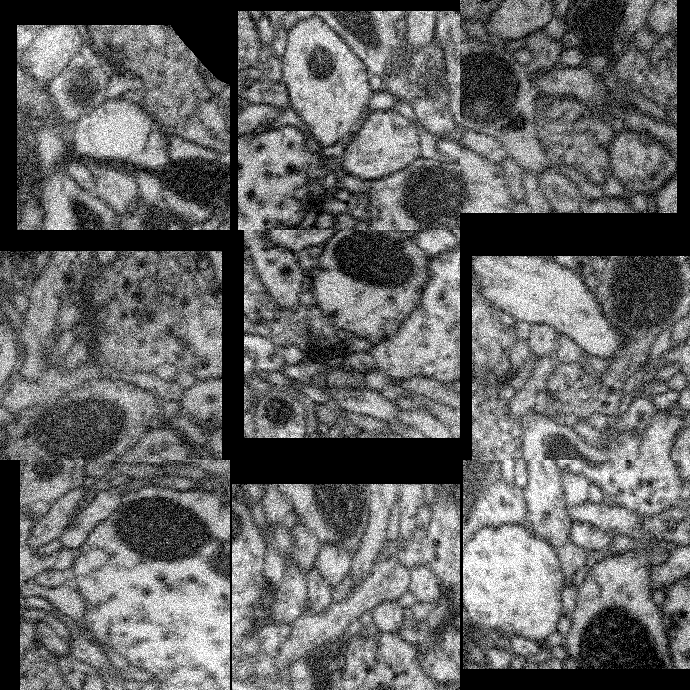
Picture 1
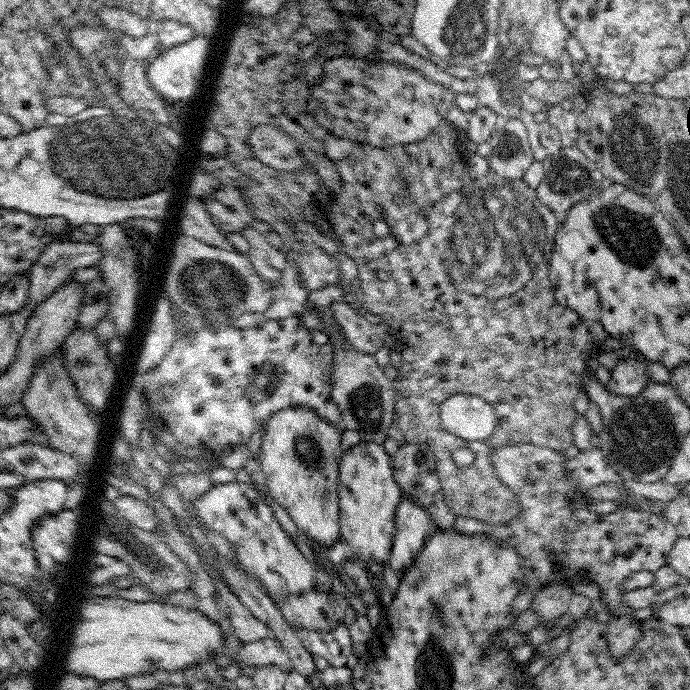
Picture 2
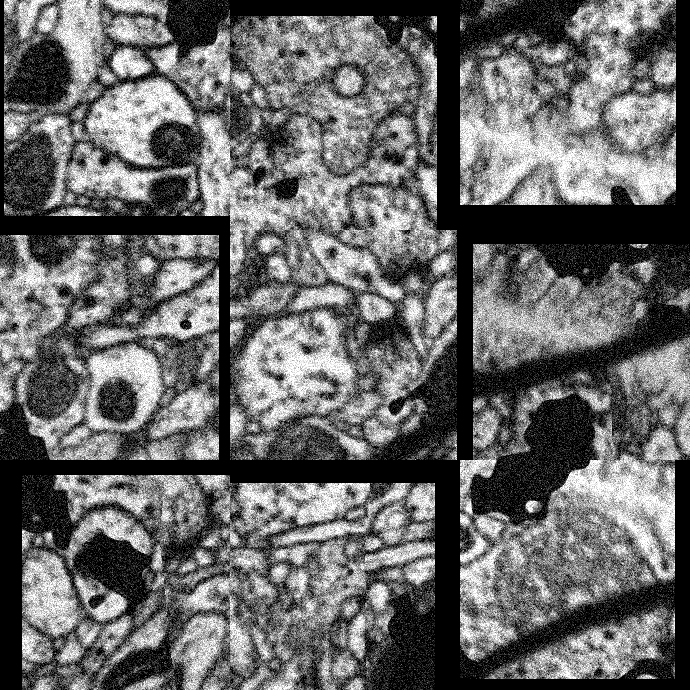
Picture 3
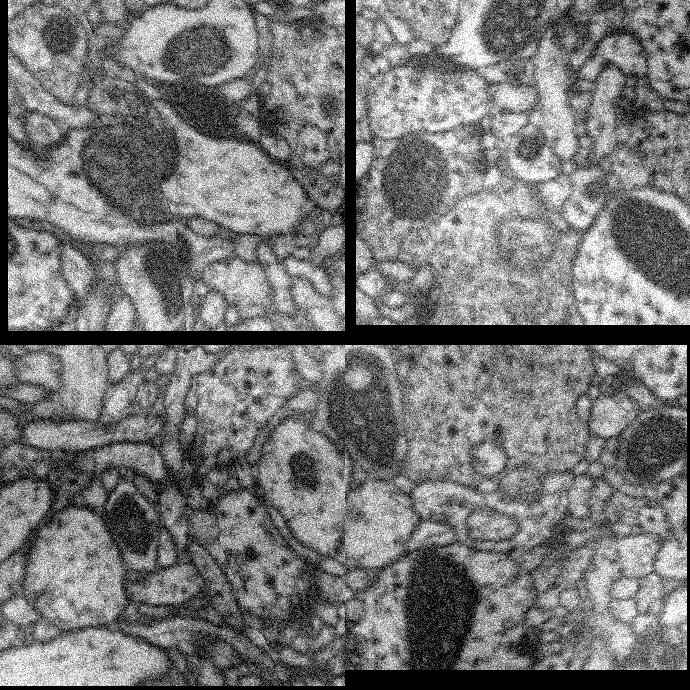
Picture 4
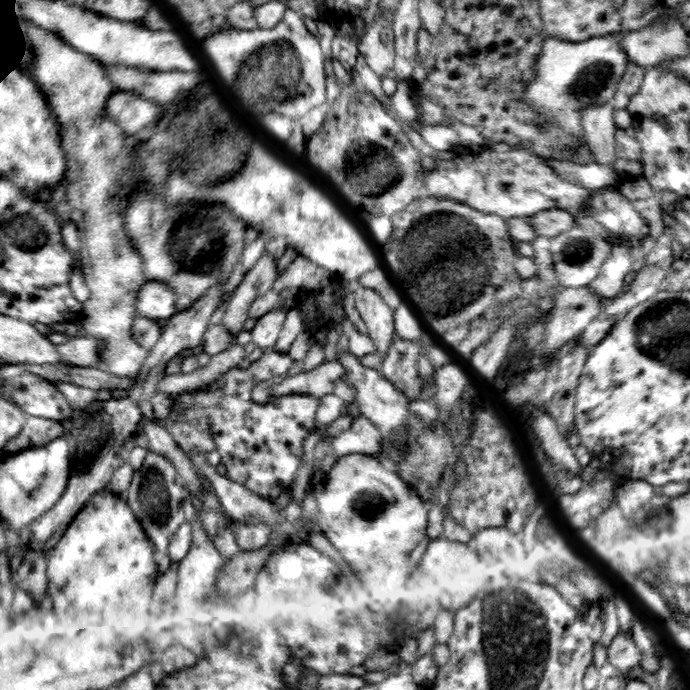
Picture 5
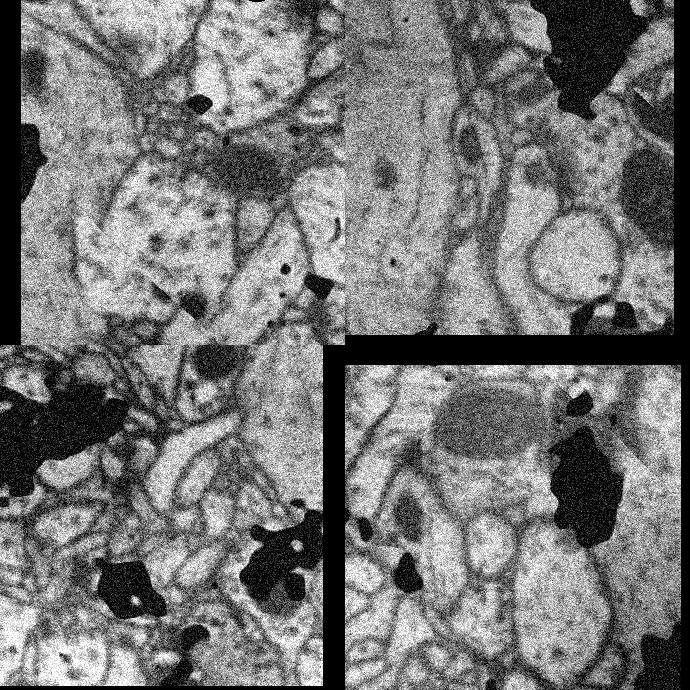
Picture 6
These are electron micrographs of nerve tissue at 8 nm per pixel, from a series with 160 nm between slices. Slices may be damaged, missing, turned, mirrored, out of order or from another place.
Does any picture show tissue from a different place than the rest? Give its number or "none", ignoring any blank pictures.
6

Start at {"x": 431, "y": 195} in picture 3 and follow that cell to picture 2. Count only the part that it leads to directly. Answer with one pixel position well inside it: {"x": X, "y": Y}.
{"x": 411, "y": 525}

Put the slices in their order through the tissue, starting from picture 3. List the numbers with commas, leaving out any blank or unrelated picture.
3, 2, 4, 5, 1

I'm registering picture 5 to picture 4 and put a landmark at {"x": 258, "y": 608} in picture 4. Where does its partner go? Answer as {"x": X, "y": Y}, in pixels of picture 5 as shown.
{"x": 317, "y": 650}

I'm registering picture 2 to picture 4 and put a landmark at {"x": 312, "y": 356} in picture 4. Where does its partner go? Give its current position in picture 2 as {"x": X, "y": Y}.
{"x": 308, "y": 328}

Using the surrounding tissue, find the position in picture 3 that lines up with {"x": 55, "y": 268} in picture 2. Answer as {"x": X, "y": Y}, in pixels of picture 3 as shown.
{"x": 547, "y": 50}

